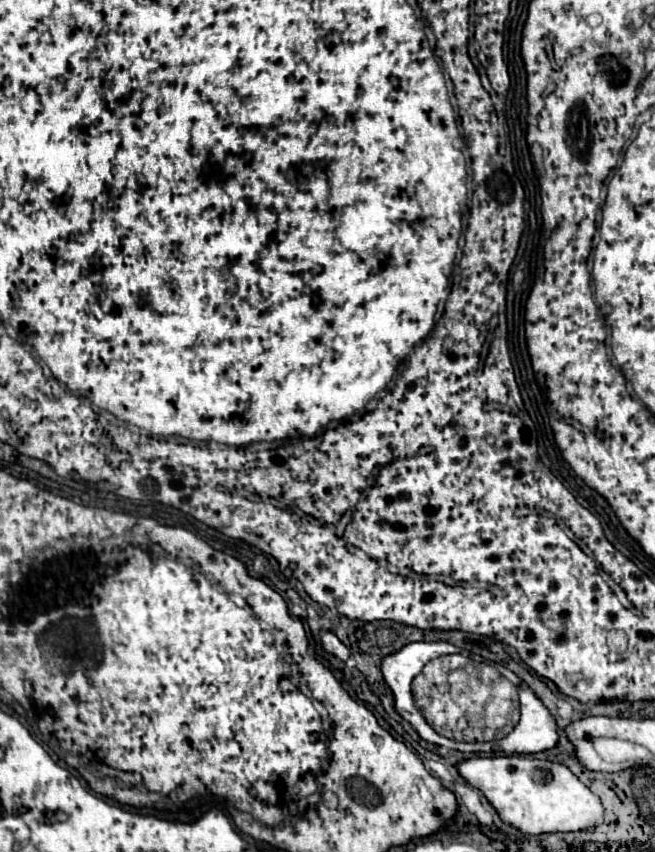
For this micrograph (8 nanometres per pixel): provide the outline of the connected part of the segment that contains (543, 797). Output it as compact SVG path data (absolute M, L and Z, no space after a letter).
M499 755L467 759L457 767L463 779L485 793L499 817L523 833L593 831L599 823L603 823L605 809L599 797L561 763L531 759L525 755Z

